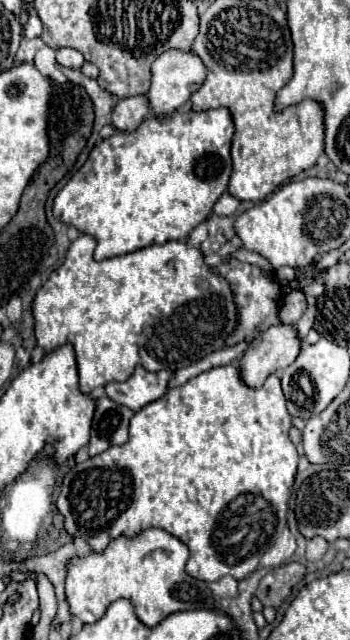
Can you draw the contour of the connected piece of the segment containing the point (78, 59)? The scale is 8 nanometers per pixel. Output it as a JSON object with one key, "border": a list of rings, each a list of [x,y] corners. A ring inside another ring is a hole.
{"border":[[[60,48],[56,52],[56,60],[58,60],[60,66],[74,68],[74,70],[80,70],[82,64],[84,64],[84,56],[78,50],[72,50],[72,48]]]}

